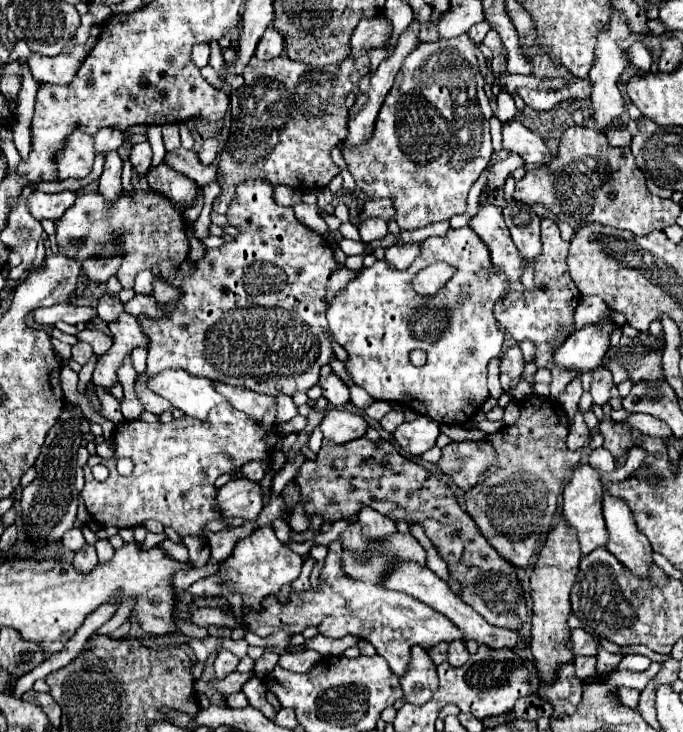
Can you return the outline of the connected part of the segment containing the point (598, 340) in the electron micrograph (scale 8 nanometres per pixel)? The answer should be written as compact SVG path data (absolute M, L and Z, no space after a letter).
M612 316L600 318L594 324L584 326L582 330L576 330L568 342L564 342L562 348L556 350L554 362L562 368L574 366L580 370L580 374L590 372L592 368L600 366L600 360L604 358L606 350L610 348L610 334L614 328L620 328L622 334L634 338L640 334L631 326L616 326Z

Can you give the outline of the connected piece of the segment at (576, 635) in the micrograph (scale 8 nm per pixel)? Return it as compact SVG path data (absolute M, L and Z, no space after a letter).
M576 628L576 630L572 630L572 650L574 650L574 654L596 656L598 644L584 628Z

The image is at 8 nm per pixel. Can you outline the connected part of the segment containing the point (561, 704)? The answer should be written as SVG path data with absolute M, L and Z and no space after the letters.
M564 664L558 670L558 678L550 686L540 686L538 696L552 704L552 716L564 716L564 712L576 712L576 704L580 704L582 682L574 676L574 664Z

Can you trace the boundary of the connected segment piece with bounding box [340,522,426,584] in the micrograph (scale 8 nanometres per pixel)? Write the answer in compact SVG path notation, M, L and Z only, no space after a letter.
M352 522L342 534L340 534L340 542L342 542L342 572L344 576L352 578L352 580L364 580L370 584L380 584L380 580L384 580L384 576L388 576L388 572L392 570L394 562L398 562L400 558L416 562L420 566L426 566L426 550L420 546L420 542L412 536L412 534L400 534L394 532L392 536L386 536L382 540L368 540L362 534L362 528L358 522Z

